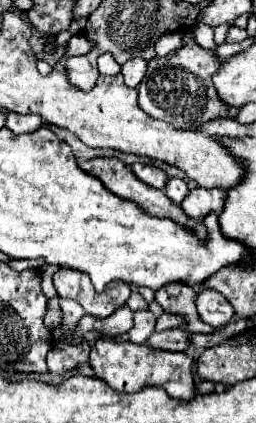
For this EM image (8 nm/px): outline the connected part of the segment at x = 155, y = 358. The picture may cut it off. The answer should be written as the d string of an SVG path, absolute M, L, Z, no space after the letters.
M97 339L91 347L89 363L95 371L95 377L103 379L111 389L135 393L143 387L157 385L163 387L171 397L191 401L195 397L195 381L193 381L193 359L187 353L165 353L149 349L145 343L135 345L129 341L115 343L111 339Z

